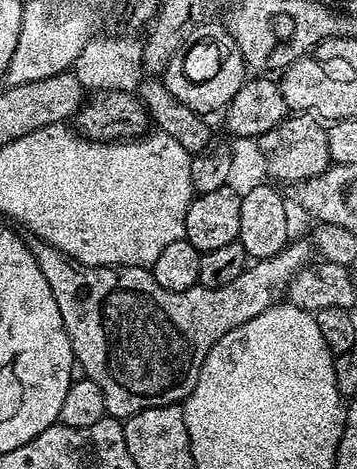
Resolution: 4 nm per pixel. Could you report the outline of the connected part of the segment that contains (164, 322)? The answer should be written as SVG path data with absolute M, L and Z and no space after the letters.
M293 239L274 257L254 260L239 275L239 279L231 279L231 283L223 283L223 287L208 289L198 283L187 291L167 291L167 287L159 287L159 283L155 283L149 269L79 263L79 259L71 259L71 255L51 247L46 241L29 241L29 250L35 255L35 261L51 287L51 295L55 295L59 315L63 315L63 327L71 339L76 364L84 376L103 387L106 414L118 419L147 411L147 407L175 405L191 396L211 347L215 347L227 331L243 327L247 319L263 315L263 311L286 296L291 279L295 279L304 265L310 264L309 249L311 253L310 242L308 245L305 241Z

